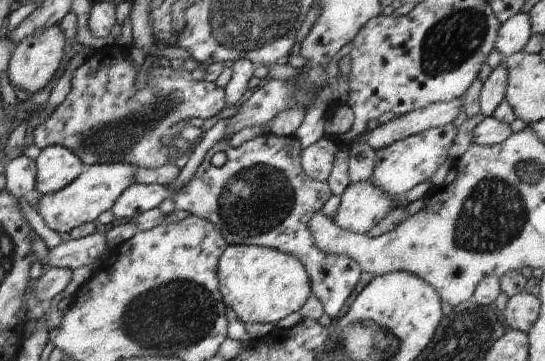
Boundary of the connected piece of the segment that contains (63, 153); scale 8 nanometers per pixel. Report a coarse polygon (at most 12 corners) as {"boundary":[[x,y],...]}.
{"boundary":[[61,145],[41,149],[36,189],[62,191],[90,167]]}

